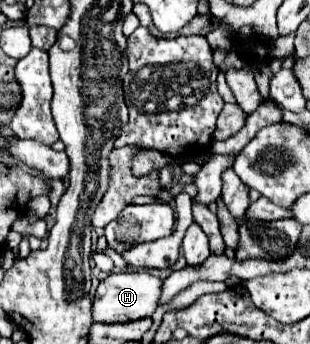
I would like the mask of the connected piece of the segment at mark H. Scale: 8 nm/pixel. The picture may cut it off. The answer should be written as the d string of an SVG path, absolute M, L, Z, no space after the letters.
M126 271L112 273L100 281L92 305L92 317L100 323L126 323L144 317L152 317L158 307L158 297L162 293L162 279L150 271Z

